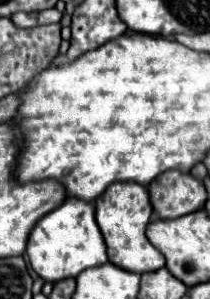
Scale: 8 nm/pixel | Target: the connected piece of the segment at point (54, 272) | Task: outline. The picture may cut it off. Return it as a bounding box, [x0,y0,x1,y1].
[26,197,108,283]

